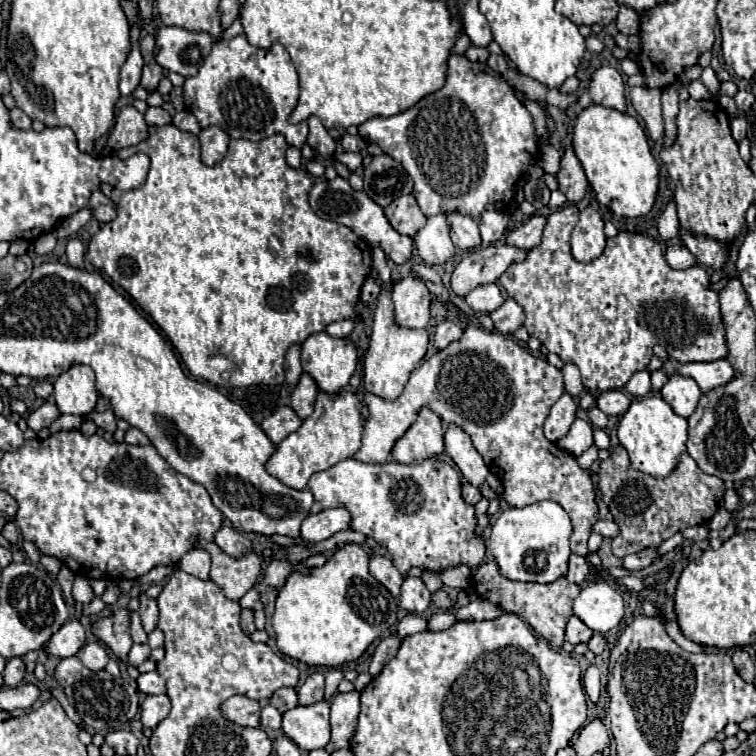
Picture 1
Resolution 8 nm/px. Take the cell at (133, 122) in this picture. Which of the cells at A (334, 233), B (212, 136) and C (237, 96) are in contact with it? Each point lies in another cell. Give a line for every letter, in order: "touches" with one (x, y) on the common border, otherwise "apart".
A: touches (137, 144)
B: apart
C: apart

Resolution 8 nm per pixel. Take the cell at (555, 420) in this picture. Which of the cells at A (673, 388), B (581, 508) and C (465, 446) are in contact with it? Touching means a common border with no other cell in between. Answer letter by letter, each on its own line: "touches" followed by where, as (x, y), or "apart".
A: apart
B: touches (546, 418)
C: apart

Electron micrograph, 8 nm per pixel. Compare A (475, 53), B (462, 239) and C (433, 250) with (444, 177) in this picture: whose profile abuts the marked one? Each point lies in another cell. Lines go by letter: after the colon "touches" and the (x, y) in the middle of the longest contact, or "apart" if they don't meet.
A: touches (473, 61)
B: touches (463, 213)
C: touches (437, 214)

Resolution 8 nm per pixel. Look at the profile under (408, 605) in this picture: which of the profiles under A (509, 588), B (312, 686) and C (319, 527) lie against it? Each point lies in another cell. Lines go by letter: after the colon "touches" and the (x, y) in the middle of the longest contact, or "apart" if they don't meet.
A: apart
B: apart
C: apart

